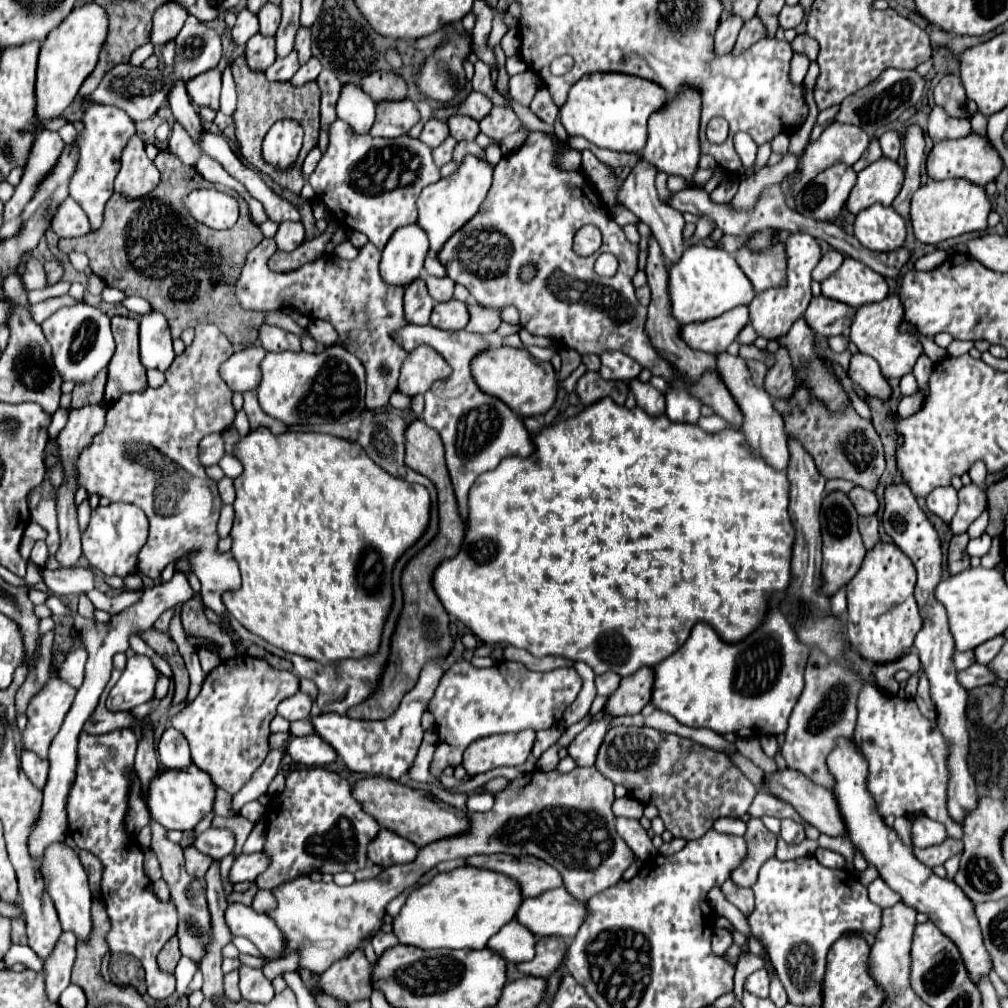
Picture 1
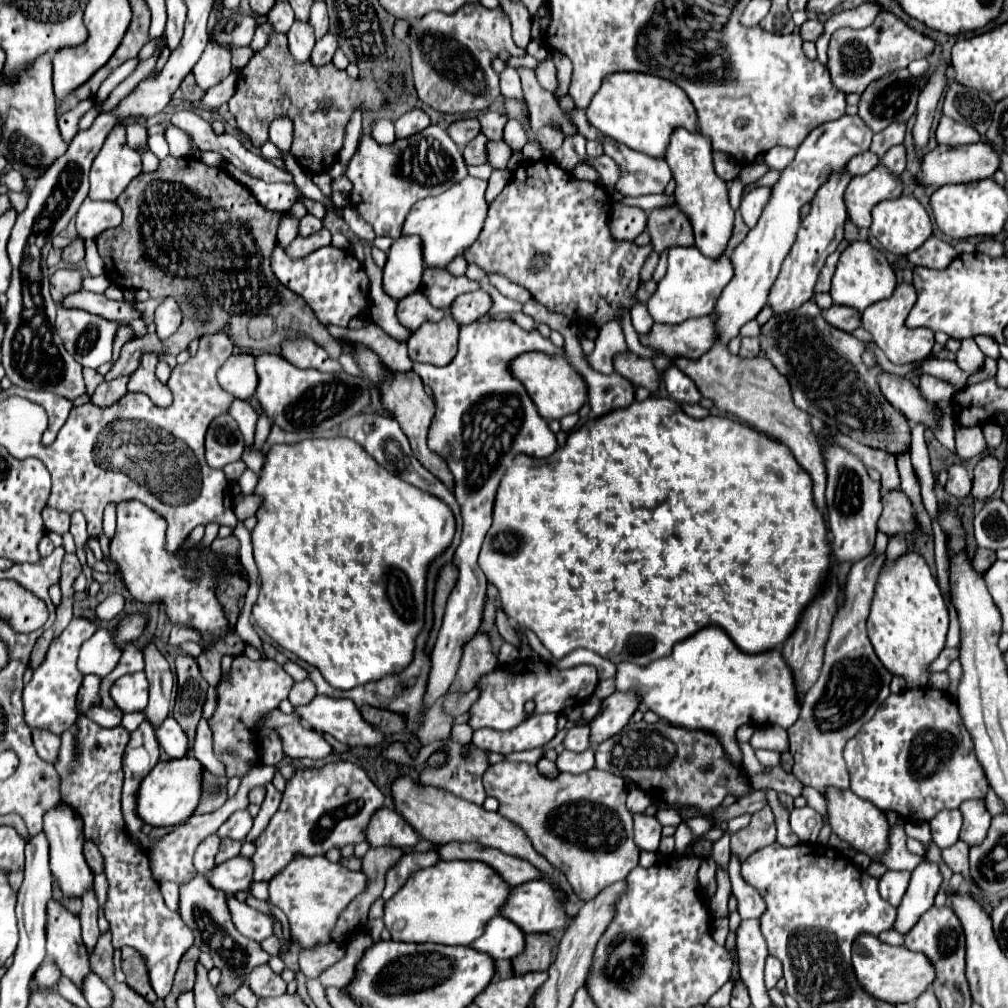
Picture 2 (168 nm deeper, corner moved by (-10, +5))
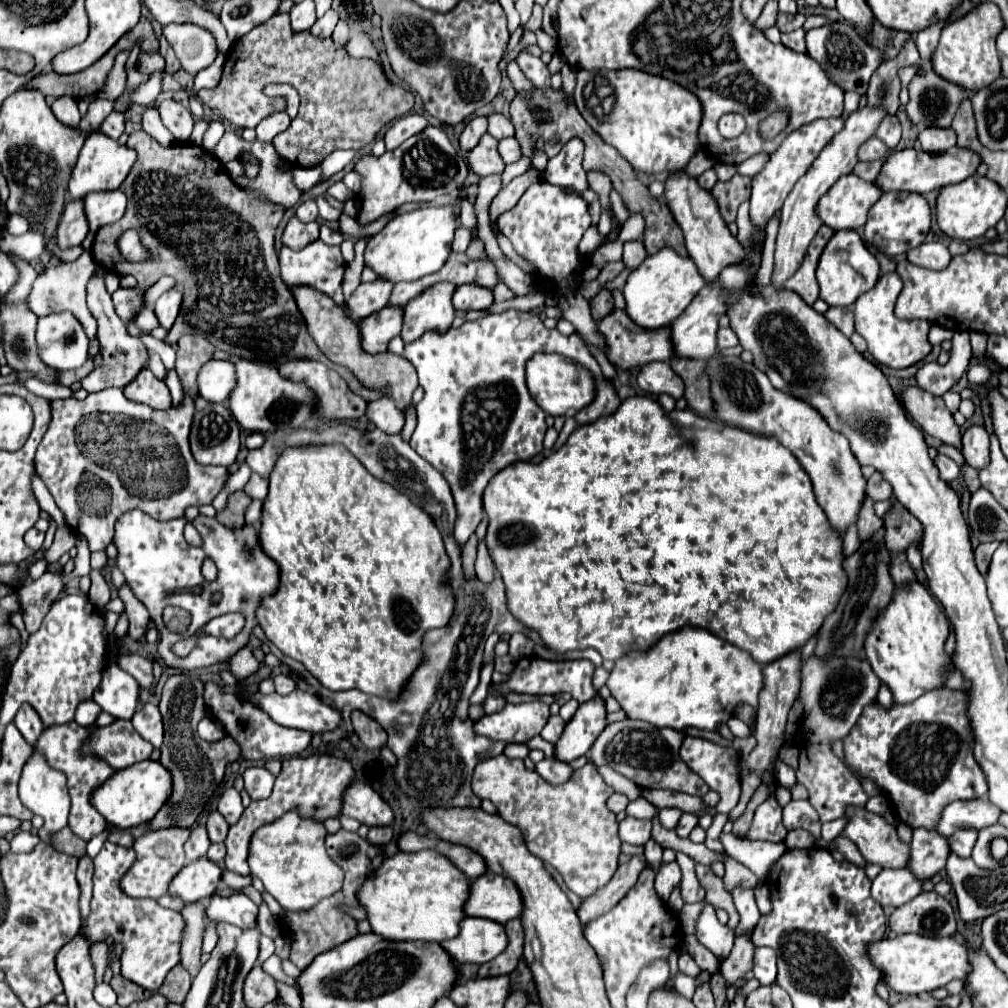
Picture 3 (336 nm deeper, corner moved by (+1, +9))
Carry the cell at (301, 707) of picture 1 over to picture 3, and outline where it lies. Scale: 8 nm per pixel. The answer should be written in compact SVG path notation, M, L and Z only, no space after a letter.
M277 675L273 677L273 681L279 695L289 695L291 691L295 691L295 679L291 675Z

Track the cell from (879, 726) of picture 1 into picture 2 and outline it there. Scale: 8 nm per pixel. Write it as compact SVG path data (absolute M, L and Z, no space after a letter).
M906 689L904 693L890 695L884 701L884 709L860 729L854 739L844 747L844 759L852 779L852 791L872 801L880 811L894 811L904 819L904 803L910 811L908 821L930 821L942 809L956 809L966 799L984 799L988 793L988 781L974 755L974 745L968 729L962 723L956 701L940 689Z

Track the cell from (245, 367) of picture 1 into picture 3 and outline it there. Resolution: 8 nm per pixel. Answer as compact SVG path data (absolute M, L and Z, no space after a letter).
M209 361L199 371L199 395L207 401L221 403L231 395L237 385L235 365L231 361Z

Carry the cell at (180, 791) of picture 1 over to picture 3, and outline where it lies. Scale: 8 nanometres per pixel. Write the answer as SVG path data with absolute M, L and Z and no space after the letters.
M147 759L123 771L115 771L115 775L95 791L91 801L95 809L107 819L107 823L113 823L119 829L129 829L151 821L157 815L157 811L169 801L171 793L173 793L173 779L169 769L165 769L159 761Z

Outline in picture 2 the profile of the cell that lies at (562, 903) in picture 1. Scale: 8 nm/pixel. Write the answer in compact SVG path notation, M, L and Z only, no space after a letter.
M528 881L526 885L518 885L512 887L508 899L504 901L500 915L510 919L512 923L516 923L524 933L532 933L532 931L564 931L568 927L568 913L566 913L566 895L562 891L554 891L550 883L546 881Z

